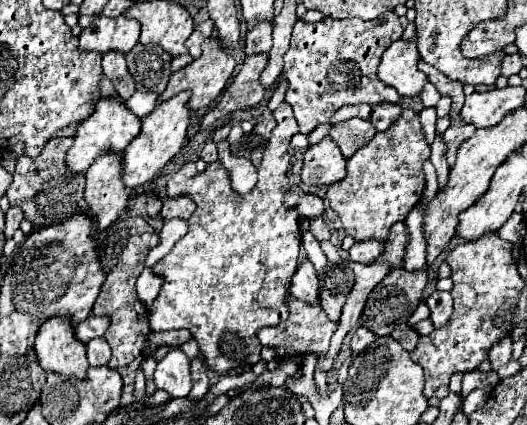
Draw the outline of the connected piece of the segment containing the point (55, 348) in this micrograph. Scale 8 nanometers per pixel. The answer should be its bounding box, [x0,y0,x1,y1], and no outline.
[35,316,89,378]

